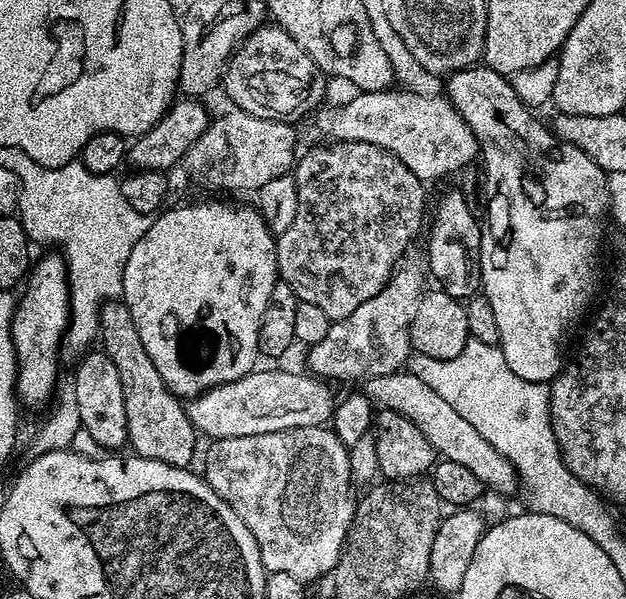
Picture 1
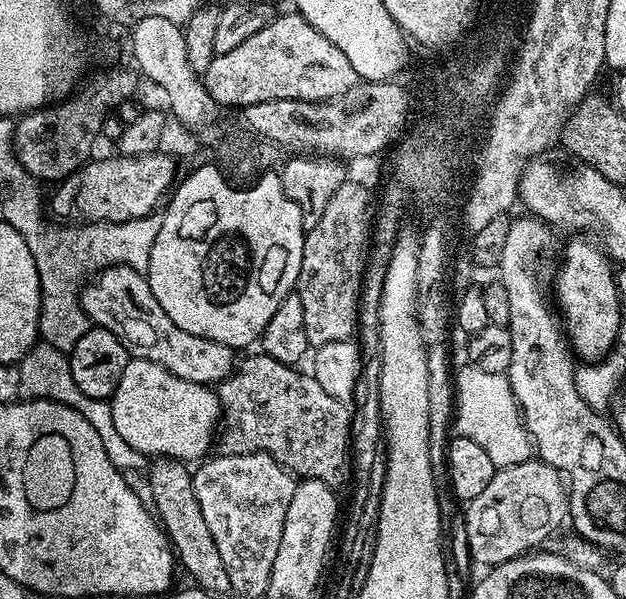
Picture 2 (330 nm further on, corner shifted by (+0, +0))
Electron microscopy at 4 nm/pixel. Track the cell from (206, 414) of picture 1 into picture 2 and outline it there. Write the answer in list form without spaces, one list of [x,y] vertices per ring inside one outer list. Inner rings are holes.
[[[129,359],[126,370],[122,370],[122,382],[118,382],[118,390],[114,390],[110,403],[118,434],[126,438],[133,450],[148,458],[159,454],[181,462],[193,462],[192,460],[199,461],[207,457],[208,447],[211,444],[213,447],[222,420],[220,397],[209,385],[186,382],[186,378],[178,378],[178,374],[172,374],[170,370],[150,360]]]

